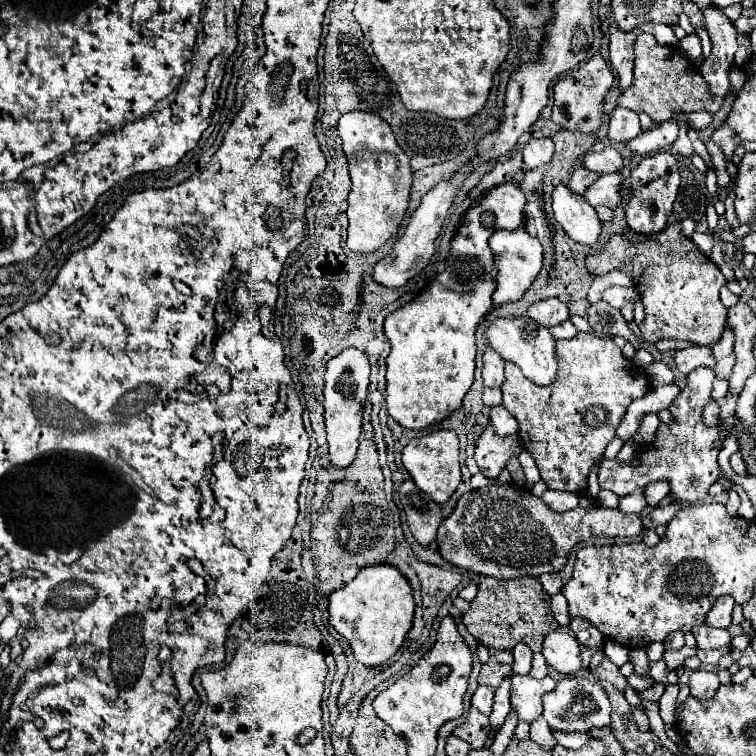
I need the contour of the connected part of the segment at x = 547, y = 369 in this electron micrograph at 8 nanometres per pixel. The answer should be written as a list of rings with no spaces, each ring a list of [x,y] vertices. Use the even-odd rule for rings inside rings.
[[[506,317],[496,319],[486,329],[486,339],[494,351],[498,351],[506,361],[514,361],[522,373],[536,385],[550,385],[556,381],[558,371],[558,359],[556,359],[556,339],[550,335],[550,331],[538,323],[534,323],[528,317]]]

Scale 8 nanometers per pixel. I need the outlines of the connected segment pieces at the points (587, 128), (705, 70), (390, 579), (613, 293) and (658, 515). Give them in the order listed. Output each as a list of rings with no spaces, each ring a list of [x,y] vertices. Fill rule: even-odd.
[[[596,53],[582,69],[574,69],[570,73],[560,75],[552,89],[554,95],[552,121],[574,133],[598,131],[602,125],[602,103],[612,83],[614,83],[614,73],[610,67],[606,67],[606,61],[600,53]]]
[[[712,5],[704,9],[704,23],[712,41],[712,51],[700,67],[700,73],[708,81],[710,91],[714,91],[714,95],[726,97],[730,91],[730,71],[734,67],[734,53],[738,49],[736,29],[732,21],[724,15],[724,11]]]
[[[372,565],[360,569],[350,583],[328,595],[328,623],[348,639],[358,663],[378,667],[386,663],[406,639],[414,619],[414,607],[408,579],[392,565]]]
[[[608,287],[602,291],[602,301],[606,301],[608,305],[620,309],[626,301],[638,301],[638,295],[632,287],[624,289],[624,287]]]
[[[668,504],[660,509],[654,509],[651,514],[651,526],[650,529],[656,528],[658,525],[661,524],[668,524],[677,511],[681,508],[681,506],[676,504]]]

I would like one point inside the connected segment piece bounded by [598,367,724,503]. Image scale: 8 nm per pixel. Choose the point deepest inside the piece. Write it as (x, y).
(685, 453)

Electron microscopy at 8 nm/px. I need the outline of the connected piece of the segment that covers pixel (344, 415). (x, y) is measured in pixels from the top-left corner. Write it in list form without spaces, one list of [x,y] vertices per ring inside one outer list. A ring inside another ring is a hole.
[[[356,347],[344,349],[342,353],[338,353],[334,359],[326,363],[324,419],[326,419],[326,435],[328,435],[328,445],[330,445],[330,461],[336,467],[348,467],[356,457],[364,399],[366,399],[366,389],[370,383],[368,377],[370,377],[368,355]]]

